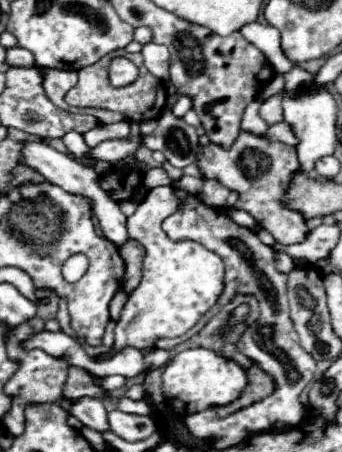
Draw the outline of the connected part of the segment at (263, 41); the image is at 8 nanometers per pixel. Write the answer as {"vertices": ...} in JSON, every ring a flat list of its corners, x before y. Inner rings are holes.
{"vertices":[[250,23,250,25,244,25,240,33,244,35,248,43,256,45,266,55,268,63,272,65,276,73,286,73,288,69,292,69,294,63,288,61,280,49,280,33,276,27,262,25,262,23]]}

